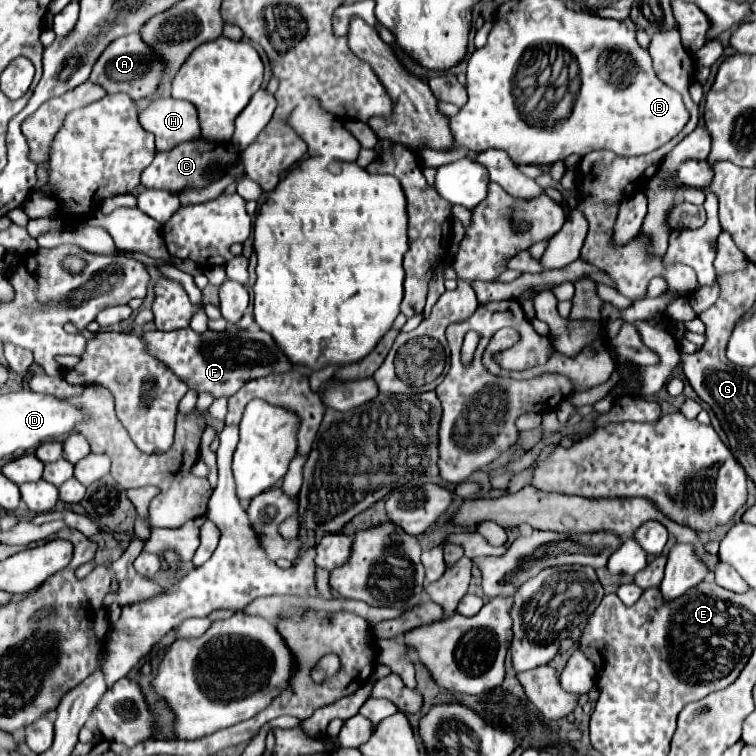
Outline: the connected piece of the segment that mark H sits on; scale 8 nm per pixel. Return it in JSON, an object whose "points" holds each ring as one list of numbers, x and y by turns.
{"points":[[172,97,152,101,148,109,140,113,140,125,156,137,158,151,170,151,184,141,200,139,196,107]]}

